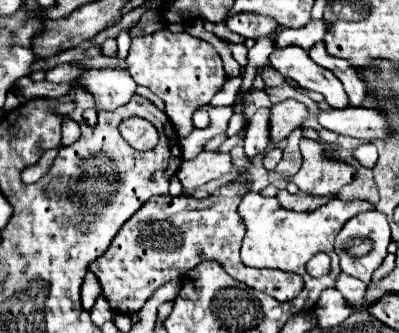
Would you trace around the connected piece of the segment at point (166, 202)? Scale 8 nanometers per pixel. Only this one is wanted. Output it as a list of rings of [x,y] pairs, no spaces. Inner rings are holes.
[[[241,178],[219,188],[205,200],[193,196],[153,196],[135,216],[117,232],[111,248],[99,260],[89,264],[89,270],[99,278],[103,296],[117,314],[133,316],[143,304],[169,280],[181,278],[187,270],[203,260],[219,260],[223,268],[239,282],[273,296],[275,300],[293,300],[303,290],[299,274],[278,269],[249,268],[239,260],[239,248],[245,234],[237,206],[247,192],[249,180]]]

